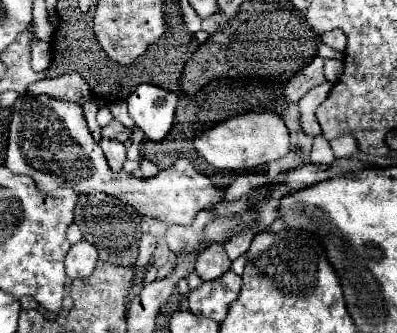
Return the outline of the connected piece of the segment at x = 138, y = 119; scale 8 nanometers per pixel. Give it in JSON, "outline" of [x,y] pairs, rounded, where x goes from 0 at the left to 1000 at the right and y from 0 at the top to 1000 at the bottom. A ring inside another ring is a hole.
{"outline":[[[355,252],[325,294],[325,348],[380,426],[406,426],[426,402],[446,324],[446,282],[385,252]]]}

